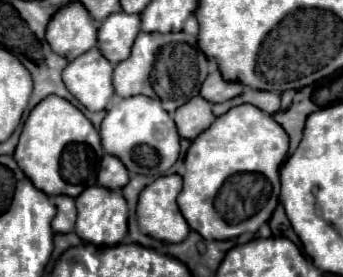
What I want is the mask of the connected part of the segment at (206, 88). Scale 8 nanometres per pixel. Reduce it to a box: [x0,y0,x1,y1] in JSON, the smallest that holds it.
[201,71,243,103]

